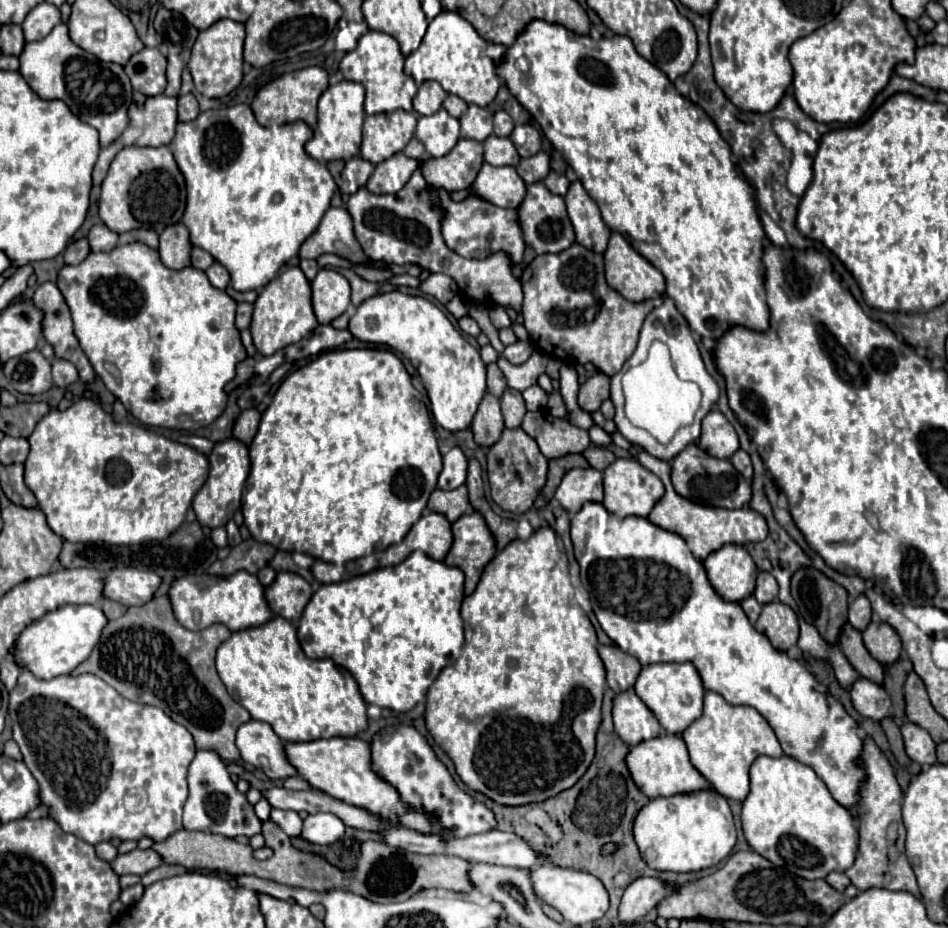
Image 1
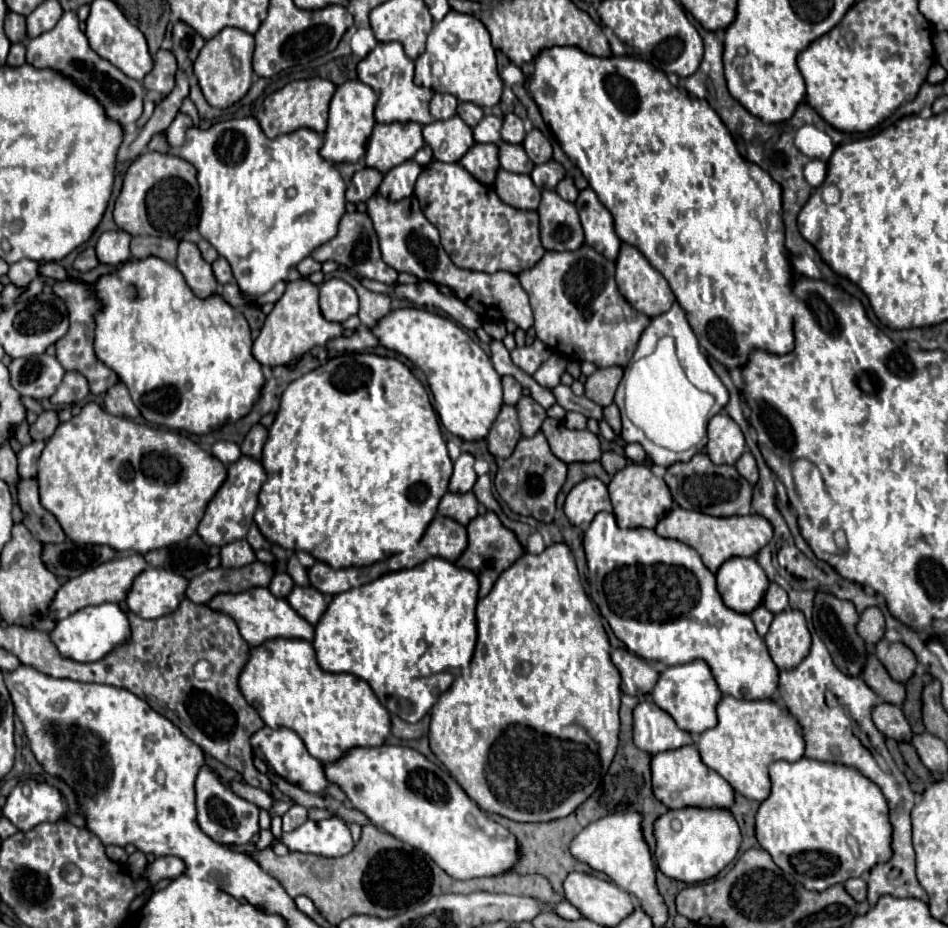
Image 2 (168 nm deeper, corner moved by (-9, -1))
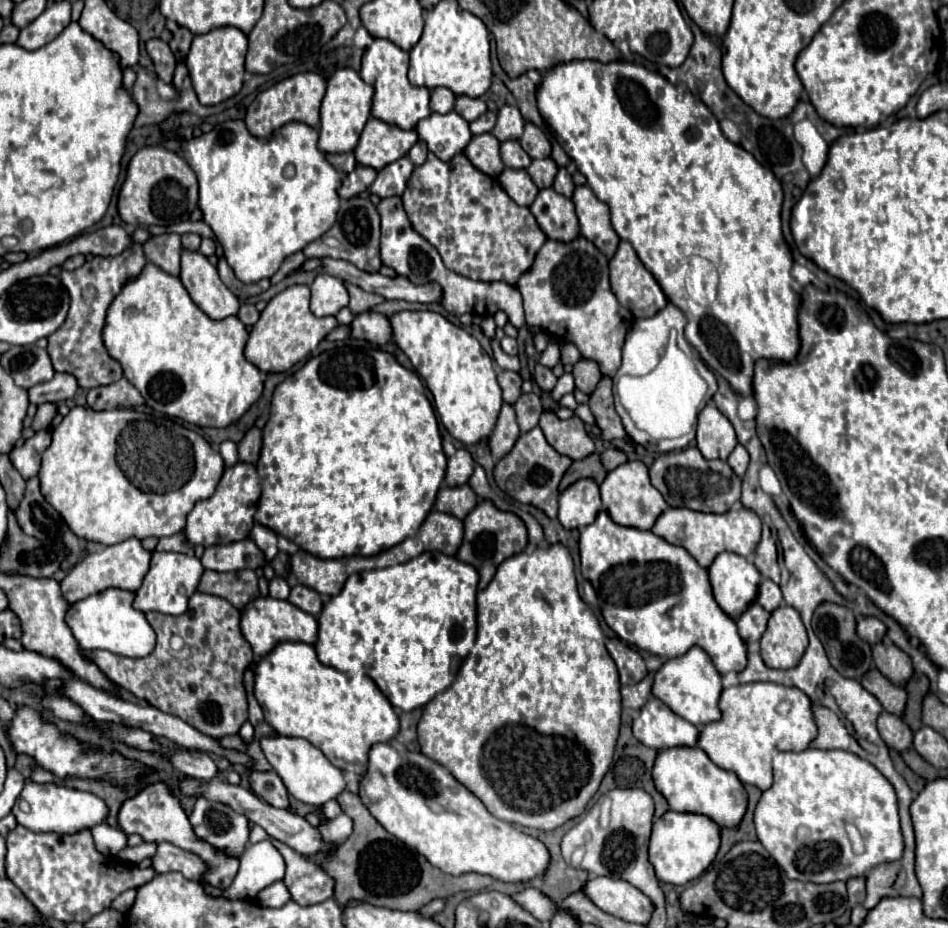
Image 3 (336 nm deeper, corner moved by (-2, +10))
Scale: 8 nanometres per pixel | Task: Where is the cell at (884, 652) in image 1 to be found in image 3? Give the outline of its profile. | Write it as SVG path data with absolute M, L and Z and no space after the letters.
M879 643L873 647L873 661L875 667L893 683L903 687L909 677L913 675L913 667L911 667L911 659L907 653L903 653L897 645L887 645L887 643Z

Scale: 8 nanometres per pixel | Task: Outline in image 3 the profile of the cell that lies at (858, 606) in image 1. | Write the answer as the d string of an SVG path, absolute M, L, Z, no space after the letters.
M863 617L863 619L857 623L857 635L859 635L865 643L869 643L869 645L881 643L883 637L885 637L885 633L887 633L887 627L885 627L879 619L875 619L875 617Z

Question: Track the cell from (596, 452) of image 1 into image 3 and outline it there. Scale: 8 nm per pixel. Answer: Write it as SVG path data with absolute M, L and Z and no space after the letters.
M609 447L609 449L601 455L601 459L603 459L605 469L607 469L607 471L613 471L613 469L617 469L619 465L623 465L623 463L627 461L627 455L625 455L621 449Z

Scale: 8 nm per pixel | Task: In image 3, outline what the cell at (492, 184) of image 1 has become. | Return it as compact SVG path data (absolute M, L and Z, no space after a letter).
M505 169L499 175L499 183L507 191L507 195L517 205L523 205L523 207L529 207L539 193L537 185L531 181L531 177L527 175L525 169Z

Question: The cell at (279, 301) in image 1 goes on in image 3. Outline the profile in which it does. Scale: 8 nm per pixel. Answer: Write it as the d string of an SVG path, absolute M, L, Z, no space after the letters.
M291 285L279 295L275 295L269 305L263 309L261 319L253 325L245 357L257 369L265 373L283 373L313 353L333 329L337 327L335 317L315 317L309 309L309 287L305 285Z

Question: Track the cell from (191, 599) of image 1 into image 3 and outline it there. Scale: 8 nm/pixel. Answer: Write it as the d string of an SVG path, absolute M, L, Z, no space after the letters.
M257 597L255 601L251 601L251 605L247 605L247 609L241 613L241 629L245 639L251 643L255 657L265 657L273 651L275 645L285 641L301 641L307 645L313 645L317 641L317 619L309 613L303 613L289 601L273 597Z

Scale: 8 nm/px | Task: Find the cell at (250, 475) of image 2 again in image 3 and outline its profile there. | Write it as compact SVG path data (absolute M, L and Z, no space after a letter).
M237 463L233 467L227 467L217 485L217 491L209 499L199 501L189 513L185 527L185 535L189 543L213 547L213 545L227 545L233 541L247 539L251 527L255 525L255 511L259 497L261 497L261 477L257 475L255 465Z

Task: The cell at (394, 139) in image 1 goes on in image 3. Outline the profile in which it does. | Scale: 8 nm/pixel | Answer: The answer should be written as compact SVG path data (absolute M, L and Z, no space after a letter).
M371 117L359 137L355 147L355 159L359 165L383 169L385 165L405 157L409 149L417 143L415 131L403 131L397 125L389 125Z

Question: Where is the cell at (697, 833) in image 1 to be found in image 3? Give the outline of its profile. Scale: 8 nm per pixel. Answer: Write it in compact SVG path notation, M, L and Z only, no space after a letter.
M667 811L661 819L657 819L649 843L649 861L655 867L655 877L659 883L685 885L703 875L717 855L719 833L721 829L715 825L715 821L703 815Z

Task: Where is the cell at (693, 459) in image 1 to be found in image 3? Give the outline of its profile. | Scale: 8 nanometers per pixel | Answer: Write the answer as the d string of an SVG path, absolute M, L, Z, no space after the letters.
M697 447L659 455L649 469L651 485L665 497L669 507L685 507L701 513L725 513L741 497L741 479L725 461L709 461Z

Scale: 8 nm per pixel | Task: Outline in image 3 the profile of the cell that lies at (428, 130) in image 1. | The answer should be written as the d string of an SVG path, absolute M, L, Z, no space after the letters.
M455 111L447 115L431 113L427 119L419 121L415 131L419 139L427 143L429 151L435 153L441 161L449 161L457 153L463 153L463 149L471 141L469 123Z

